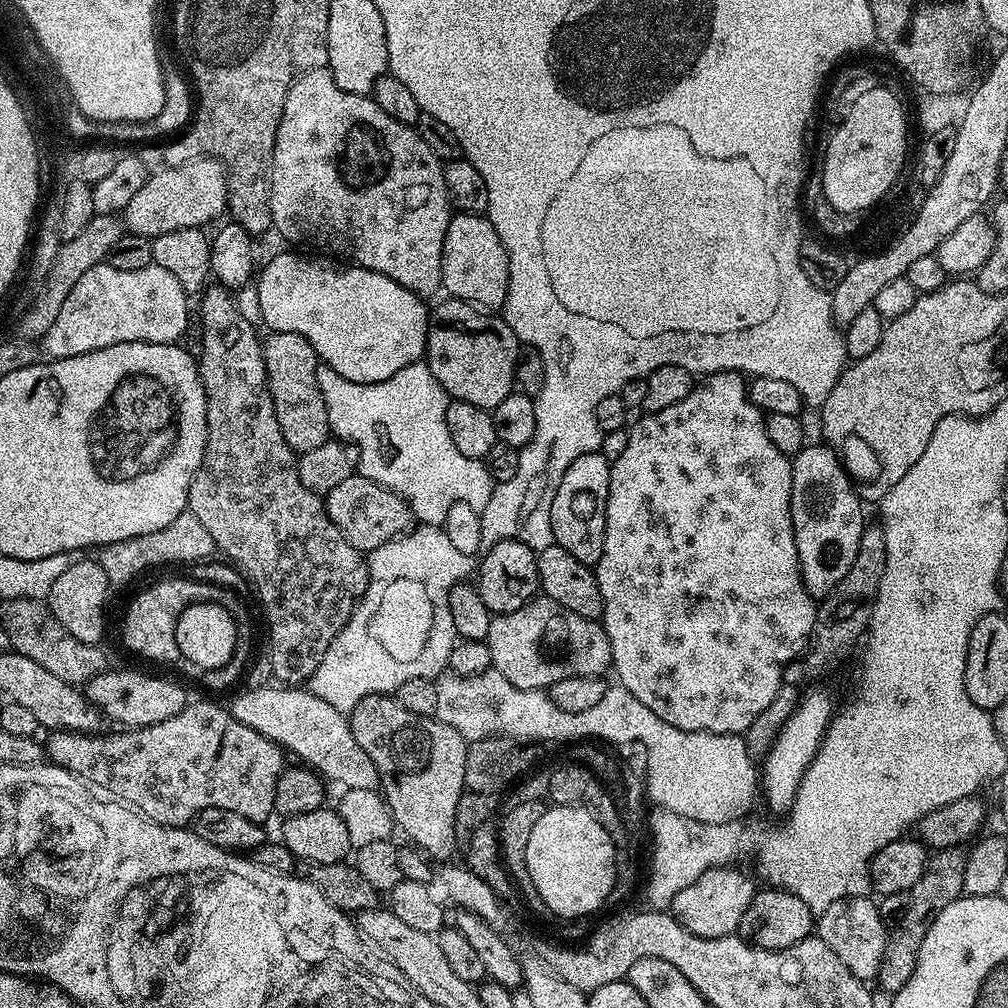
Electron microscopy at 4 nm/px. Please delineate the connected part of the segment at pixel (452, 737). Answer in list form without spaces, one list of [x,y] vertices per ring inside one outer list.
[[[381,694],[379,696],[367,696],[362,698],[362,702],[358,702],[358,706],[354,706],[354,710],[350,713],[351,728],[354,739],[366,750],[366,754],[370,756],[370,761],[380,772],[380,788],[384,797],[384,803],[388,806],[388,811],[392,813],[392,819],[395,827],[400,828],[409,836],[411,843],[415,845],[419,851],[427,854],[433,861],[448,862],[453,859],[452,851],[456,848],[456,811],[460,808],[460,795],[465,795],[466,789],[464,785],[464,775],[466,767],[466,756],[469,741],[458,734],[458,730],[454,730],[448,724],[442,724],[435,718],[419,716],[418,714],[410,714],[410,710],[406,710],[391,695]]]

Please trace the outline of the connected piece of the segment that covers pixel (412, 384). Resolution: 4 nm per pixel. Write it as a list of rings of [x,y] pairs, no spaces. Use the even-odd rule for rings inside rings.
[[[323,362],[317,363],[316,373],[318,390],[322,390],[322,398],[326,402],[331,435],[356,445],[360,451],[359,475],[402,496],[413,517],[424,526],[443,525],[446,514],[450,514],[450,506],[458,502],[466,502],[466,506],[474,506],[476,512],[483,513],[486,502],[490,502],[492,497],[494,481],[483,460],[458,454],[458,446],[450,442],[450,430],[446,430],[446,410],[450,397],[442,390],[438,378],[430,374],[427,363],[417,362],[406,366],[398,370],[398,374],[377,384],[350,382],[342,378],[338,370]]]

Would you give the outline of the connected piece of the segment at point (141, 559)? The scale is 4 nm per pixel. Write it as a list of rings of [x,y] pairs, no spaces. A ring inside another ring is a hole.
[[[185,510],[178,514],[178,518],[174,518],[174,522],[170,522],[170,526],[162,526],[162,530],[103,545],[101,552],[104,553],[98,556],[98,562],[102,570],[106,570],[109,585],[116,589],[138,579],[143,572],[148,572],[151,568],[160,568],[163,564],[192,566],[197,562],[207,561],[216,551],[216,543],[214,538],[210,538],[210,530],[206,530],[206,526],[198,522],[195,514]]]

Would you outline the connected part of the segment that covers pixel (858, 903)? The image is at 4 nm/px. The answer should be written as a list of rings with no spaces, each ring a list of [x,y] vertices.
[[[847,896],[830,906],[818,917],[818,935],[842,963],[846,970],[865,982],[875,981],[878,970],[882,966],[882,954],[886,950],[889,925],[884,923],[875,899],[868,896]]]

